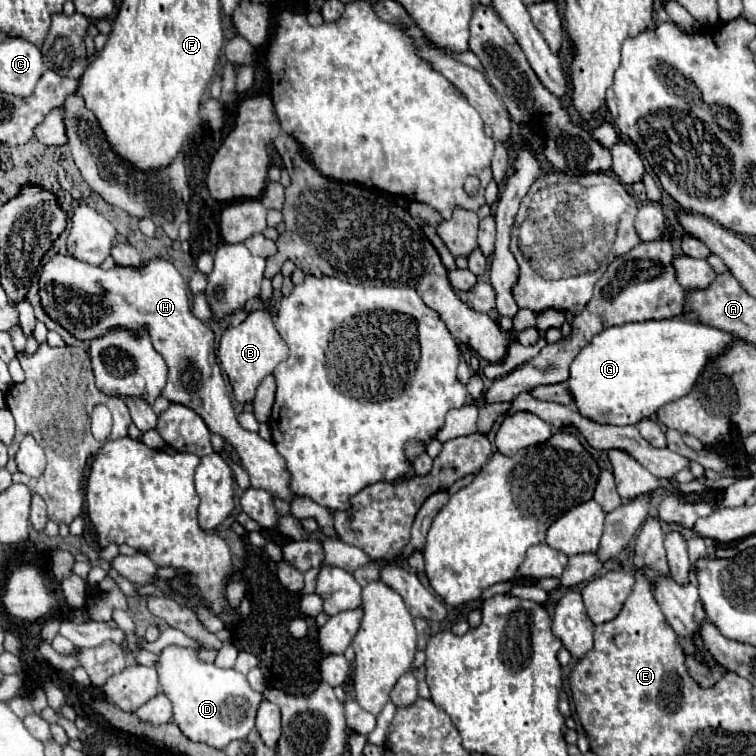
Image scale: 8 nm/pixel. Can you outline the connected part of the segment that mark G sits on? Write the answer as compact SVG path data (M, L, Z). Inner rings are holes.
M681 317L611 327L595 335L575 357L567 389L583 417L603 425L635 425L665 403L687 395L709 359L721 355L733 341L731 333Z

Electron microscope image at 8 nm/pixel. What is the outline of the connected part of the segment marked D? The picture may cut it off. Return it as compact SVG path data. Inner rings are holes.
M169 645L159 655L157 671L161 691L173 703L173 721L191 741L225 749L231 741L247 737L255 727L255 713L261 703L261 693L253 691L245 675L235 669L219 669L213 663L201 663L197 661L195 649Z

